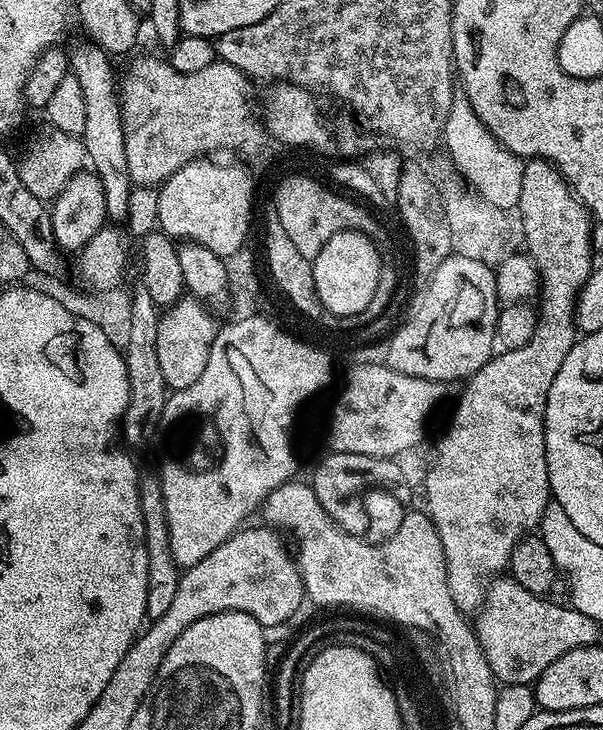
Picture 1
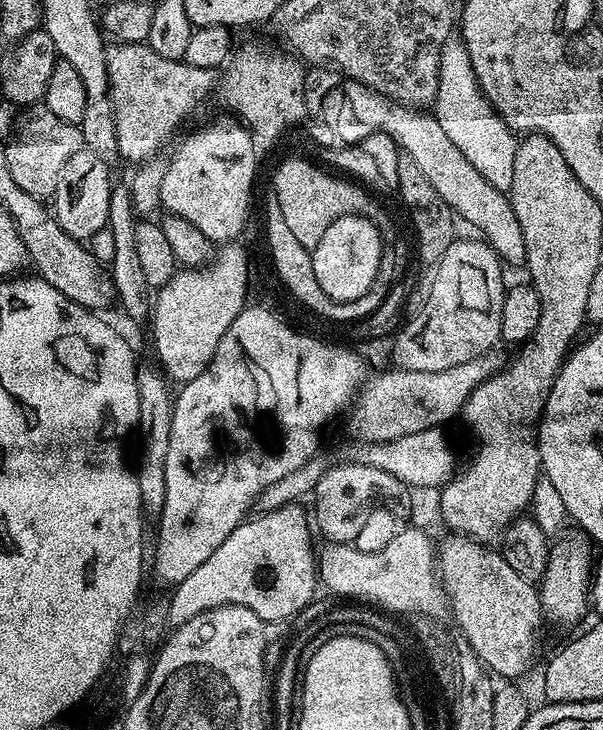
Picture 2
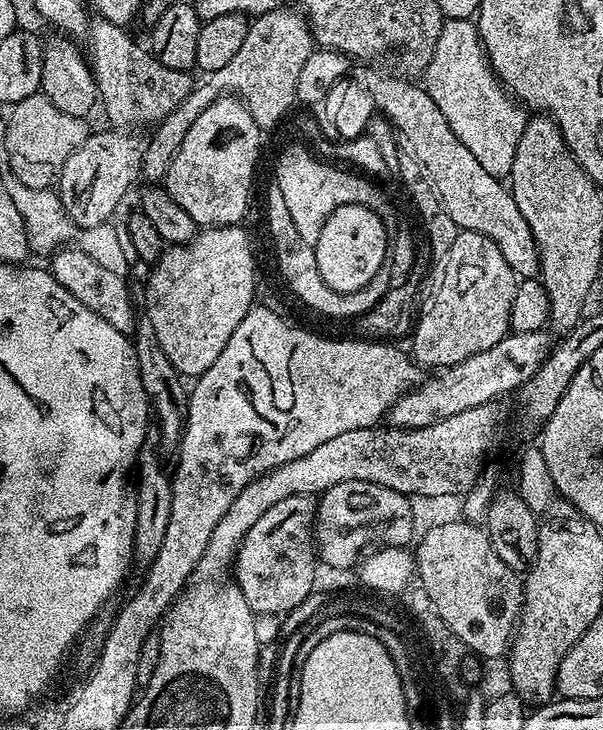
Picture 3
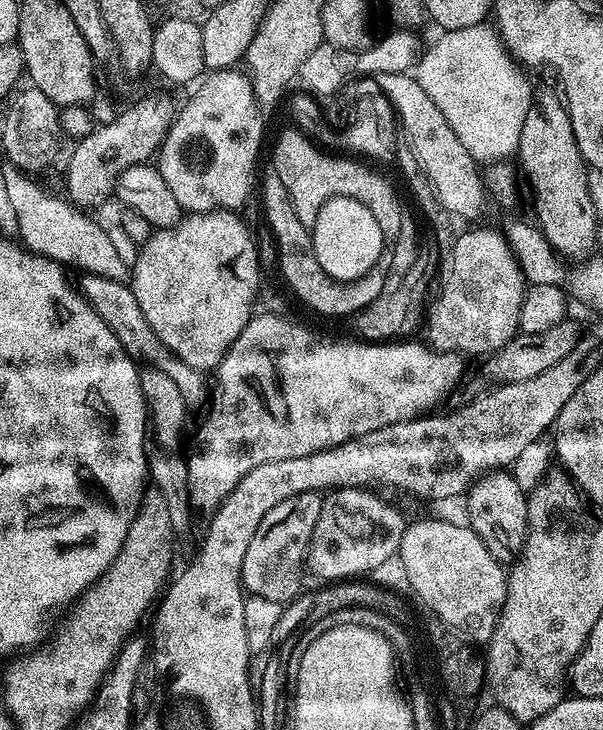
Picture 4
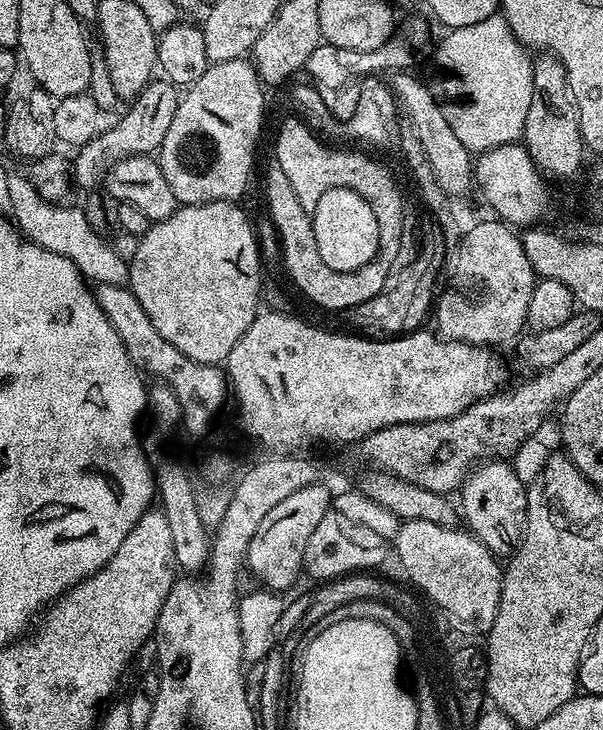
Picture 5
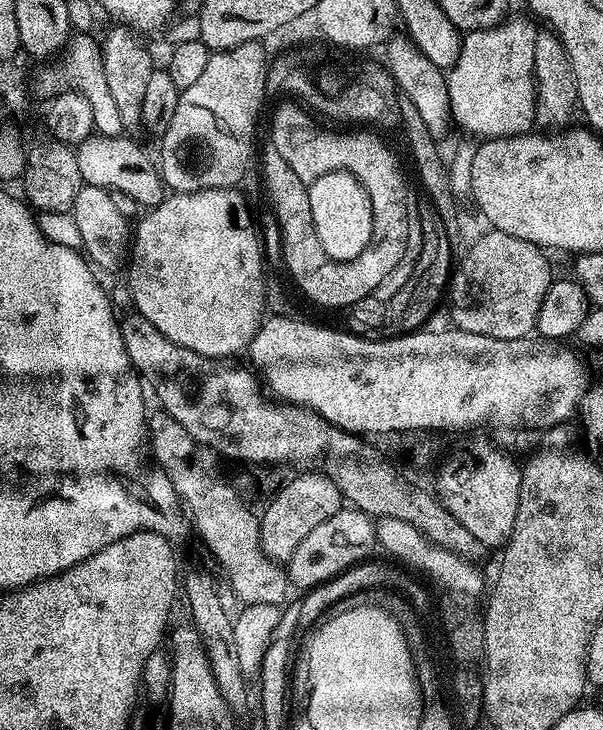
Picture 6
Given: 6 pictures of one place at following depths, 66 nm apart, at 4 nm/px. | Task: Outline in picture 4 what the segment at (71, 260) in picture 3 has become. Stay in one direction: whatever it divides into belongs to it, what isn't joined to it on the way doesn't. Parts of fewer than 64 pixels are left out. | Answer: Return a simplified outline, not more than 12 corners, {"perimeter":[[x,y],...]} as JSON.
{"perimeter":[[85,271],[78,291],[133,360],[205,399],[205,377],[168,350],[131,283]]}

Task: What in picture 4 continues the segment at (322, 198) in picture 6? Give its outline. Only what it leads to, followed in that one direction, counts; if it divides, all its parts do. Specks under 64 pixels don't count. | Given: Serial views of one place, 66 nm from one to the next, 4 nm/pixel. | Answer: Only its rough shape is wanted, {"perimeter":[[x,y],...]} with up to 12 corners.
{"perimeter":[[349,196],[311,221],[318,266],[335,280],[377,267],[386,233]]}

